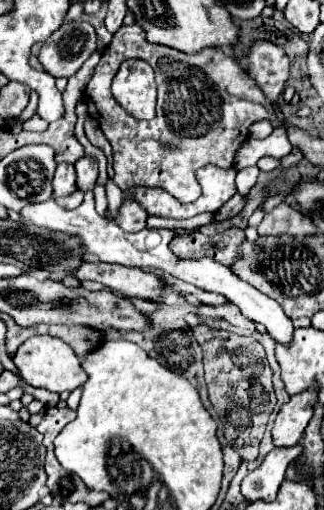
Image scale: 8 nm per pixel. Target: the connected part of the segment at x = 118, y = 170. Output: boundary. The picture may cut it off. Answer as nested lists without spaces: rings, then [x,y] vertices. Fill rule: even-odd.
[[[135,23],[121,27],[111,43],[105,47],[99,65],[83,95],[89,115],[99,123],[103,135],[113,147],[113,169],[115,185],[123,191],[123,203],[119,207],[115,223],[137,233],[147,227],[145,209],[127,193],[133,187],[159,187],[171,193],[181,203],[193,203],[201,194],[195,172],[203,165],[217,165],[223,169],[233,167],[237,149],[247,141],[249,127],[255,121],[267,119],[271,125],[281,127],[275,115],[273,103],[257,89],[257,83],[247,75],[245,67],[227,57],[221,49],[203,49],[197,55],[153,45],[145,39],[145,31]],[[123,59],[143,59],[155,69],[159,99],[157,117],[149,121],[135,119],[125,113],[111,95],[111,81],[117,75]]]

